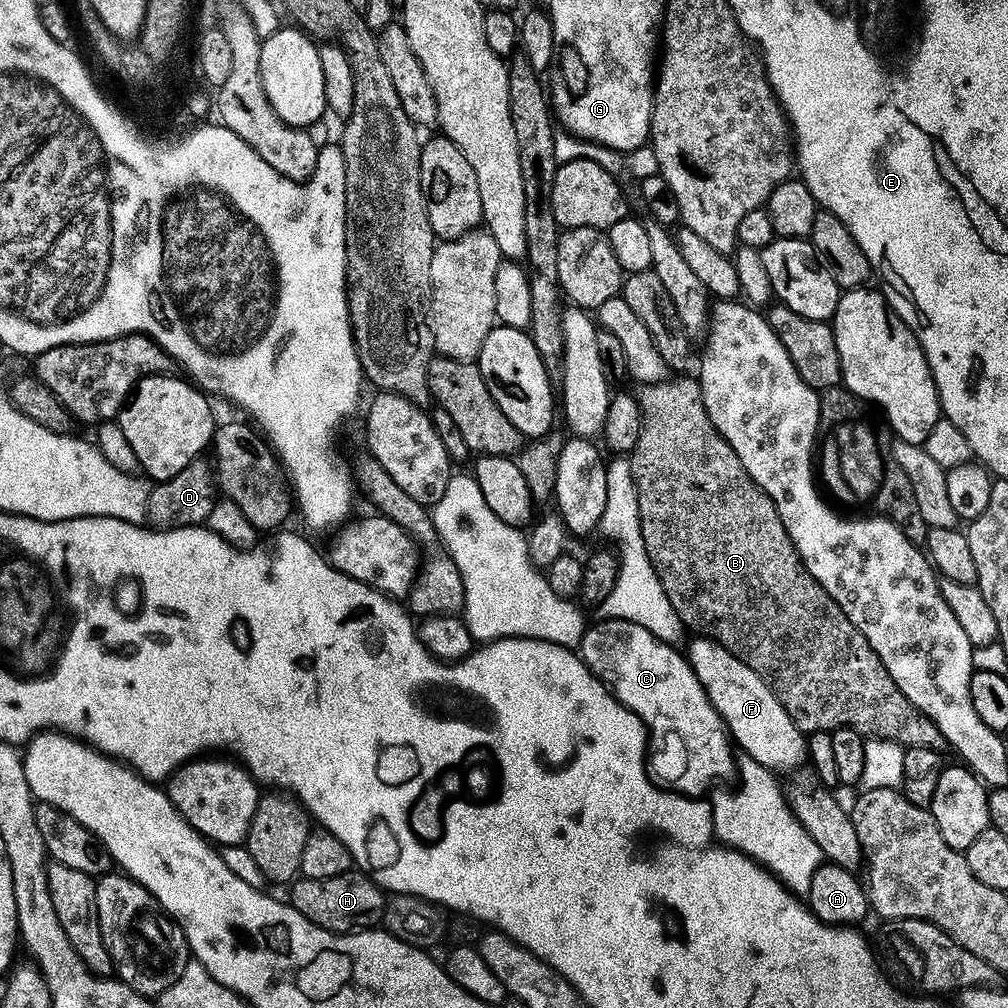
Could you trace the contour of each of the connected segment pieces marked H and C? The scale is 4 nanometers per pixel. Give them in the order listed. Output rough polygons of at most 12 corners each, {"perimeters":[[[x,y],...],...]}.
{"perimeters":[[[365,872],[291,881],[290,902],[331,932],[372,930],[385,889]],[[632,621],[578,655],[668,751],[655,783],[700,798],[734,741],[687,655]]]}

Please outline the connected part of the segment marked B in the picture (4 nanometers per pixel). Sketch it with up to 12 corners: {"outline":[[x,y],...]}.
{"outline":[[699,379],[637,383],[642,542],[802,733],[943,753]]}

